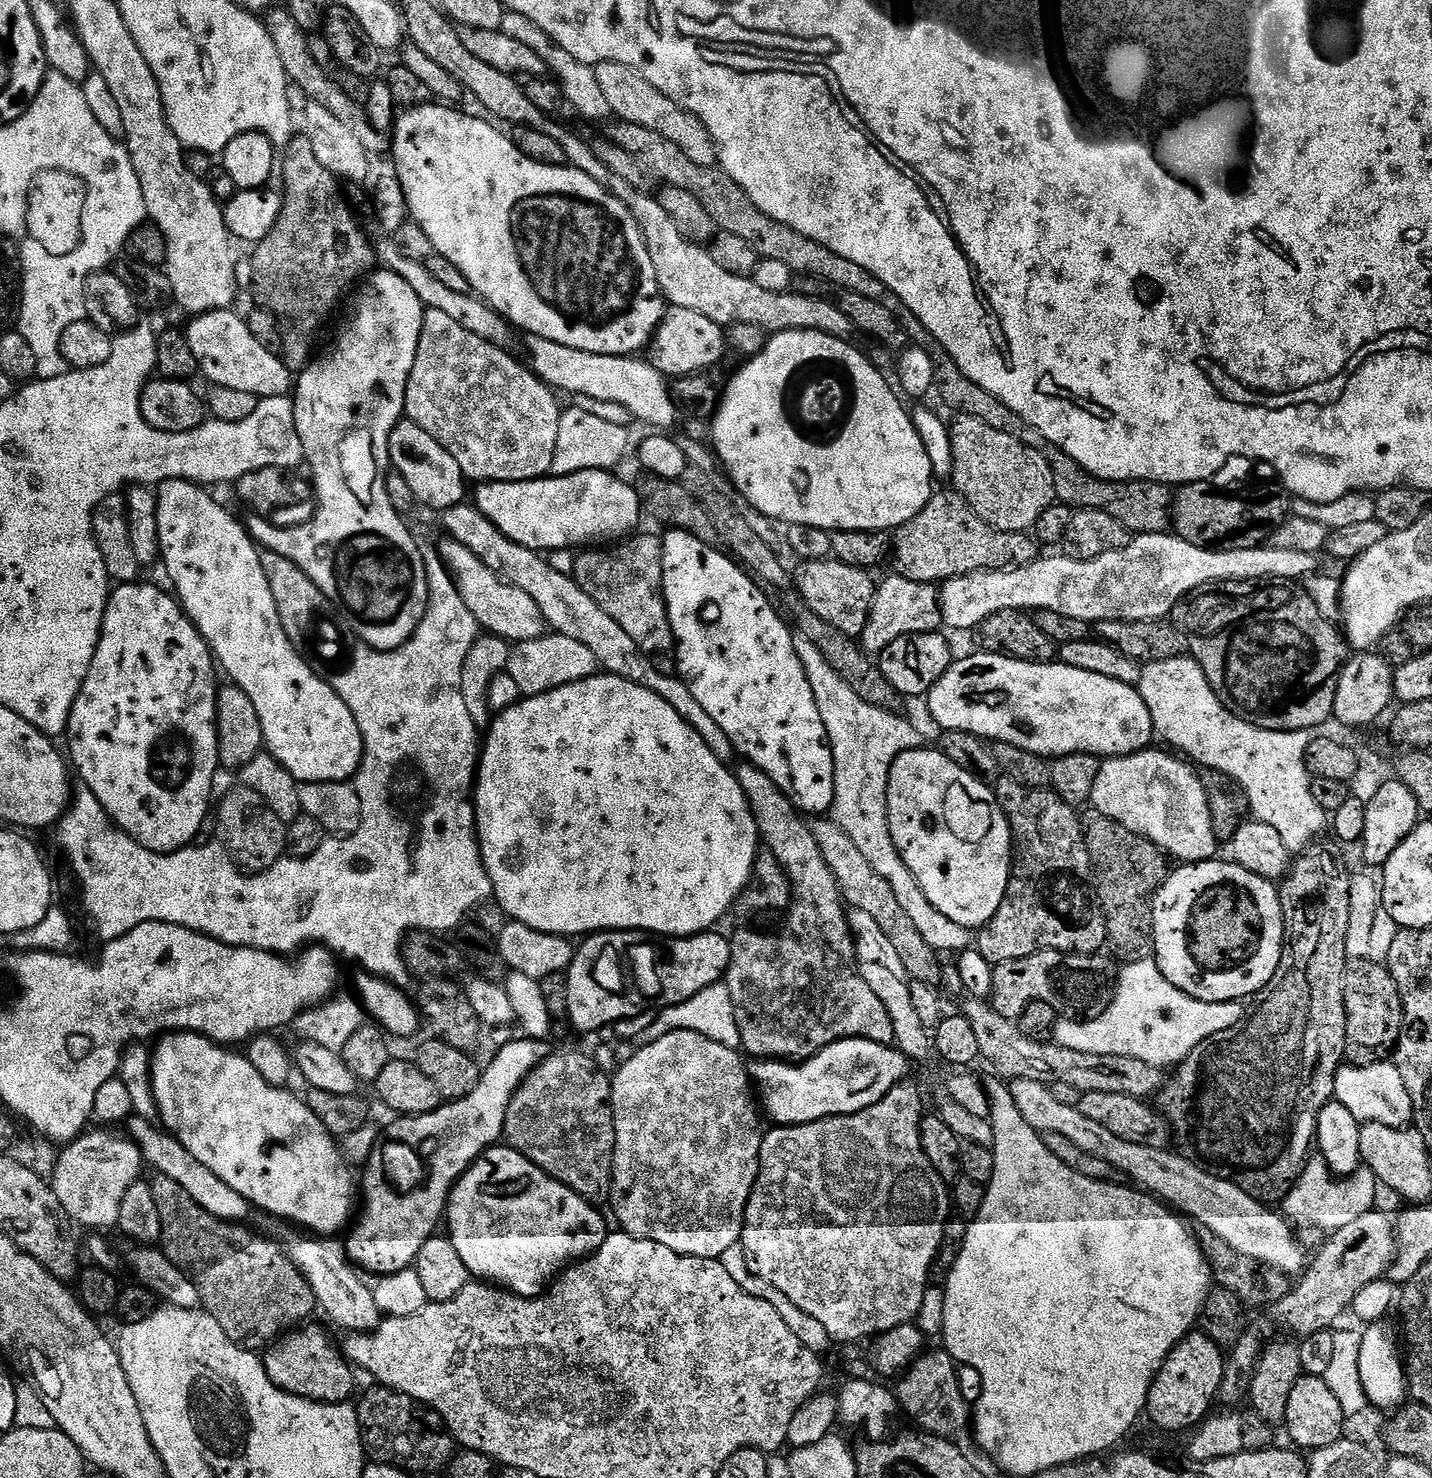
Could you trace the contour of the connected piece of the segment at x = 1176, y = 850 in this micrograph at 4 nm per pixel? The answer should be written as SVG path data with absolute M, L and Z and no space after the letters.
M1152 751L1105 759L1098 770L1098 782L1094 782L1091 807L1106 814L1106 818L1114 818L1114 822L1126 826L1134 834L1145 836L1169 857L1177 856L1180 862L1213 859L1217 855L1215 834L1218 829L1212 823L1209 789L1195 771L1187 768L1189 765L1183 759L1167 751Z

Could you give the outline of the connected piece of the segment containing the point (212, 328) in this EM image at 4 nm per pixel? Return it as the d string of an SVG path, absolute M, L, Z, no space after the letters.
M221 310L218 312L201 312L193 315L186 327L186 337L190 350L197 360L199 371L209 381L209 385L221 388L230 386L230 390L246 390L246 394L254 394L261 398L265 396L288 396L293 391L294 380L283 359L277 353L266 350L254 334L250 334L250 326L243 315L239 316L236 310Z

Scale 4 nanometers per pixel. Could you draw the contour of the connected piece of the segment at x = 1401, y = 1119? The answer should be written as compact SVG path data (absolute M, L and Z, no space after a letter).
M1395 1063L1388 1064L1352 1064L1342 1066L1336 1071L1335 1103L1346 1106L1354 1118L1364 1124L1381 1124L1391 1128L1403 1128L1411 1125L1414 1120L1410 1094L1406 1090L1406 1082L1402 1082L1402 1074L1396 1069Z

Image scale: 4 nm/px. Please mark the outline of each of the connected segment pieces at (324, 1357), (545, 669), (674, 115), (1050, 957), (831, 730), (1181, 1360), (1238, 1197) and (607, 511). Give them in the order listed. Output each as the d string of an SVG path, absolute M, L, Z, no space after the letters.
M297 1327L268 1345L262 1359L270 1382L286 1394L314 1403L342 1404L351 1401L357 1376L353 1365L344 1359L337 1341L335 1344L320 1328L308 1327Z
M545 634L536 640L521 640L512 648L507 669L510 678L518 686L521 697L546 694L558 686L585 680L597 675L598 665L589 646L572 638L557 634Z
M602 62L595 65L598 86L602 89L602 94L606 94L606 102L610 102L612 116L617 121L634 126L646 126L646 130L654 130L654 134L662 134L690 162L698 162L698 166L713 167L717 163L716 144L710 138L706 126L694 114L690 114L682 106L678 106L666 94L659 92L642 74L638 74L630 66L622 66L618 62Z
M1042 950L1026 958L995 965L990 1003L1002 1018L1019 1021L1022 1010L1030 1002L1050 1002L1057 1013L1071 1014L1076 1018L1100 1016L1110 1006L1116 992L1117 965L1112 965L1104 954L1087 952L1059 952Z
M793 635L798 658L806 670L806 678L810 682L810 690L814 690L814 702L818 706L818 714L822 714L822 722L826 726L828 745L832 747L834 758L834 802L832 812L837 824L850 834L854 846L866 857L866 862L874 866L874 870L886 882L890 882L890 890L894 890L894 898L898 898L898 906L906 910L910 922L918 929L918 934L926 938L933 952L959 954L971 949L974 944L973 929L962 926L958 922L950 922L946 914L942 914L926 898L922 886L910 874L906 862L894 846L894 838L890 834L888 821L888 775L892 764L903 752L919 748L925 743L924 736L918 729L895 711L878 706L870 706L870 702L862 702L854 690L830 666L828 657L814 646L805 636Z
M1199 1330L1189 1332L1177 1342L1174 1350L1164 1359L1164 1364L1156 1371L1148 1391L1146 1416L1149 1416L1164 1432L1180 1432L1183 1428L1195 1429L1213 1411L1212 1399L1215 1401L1219 1397L1225 1367L1225 1353L1209 1336L1205 1336Z
M1013 1080L1010 1087L1018 1110L1022 1110L1022 1118L1030 1122L1035 1132L1062 1134L1062 1138L1070 1138L1074 1146L1086 1150L1086 1154L1094 1154L1094 1158L1110 1162L1117 1173L1124 1175L1125 1172L1133 1180L1129 1180L1133 1185L1159 1198L1167 1207L1183 1214L1189 1221L1197 1220L1200 1228L1218 1234L1218 1238L1222 1238L1226 1246L1234 1246L1238 1254L1254 1258L1285 1274L1300 1274L1305 1271L1304 1248L1292 1233L1293 1225L1279 1211L1246 1194L1246 1190L1242 1190L1234 1181L1224 1180L1179 1151L1142 1146L1133 1140L1118 1138L1118 1134L1106 1130L1106 1126L1090 1122L1090 1118L1086 1118L1079 1107L1071 1108L1059 1103L1052 1095L1049 1085L1029 1080Z
M595 468L569 476L549 475L538 480L480 482L475 485L474 507L506 538L536 553L551 554L580 550L585 546L608 546L635 533L642 517L639 491L612 475L616 474Z

